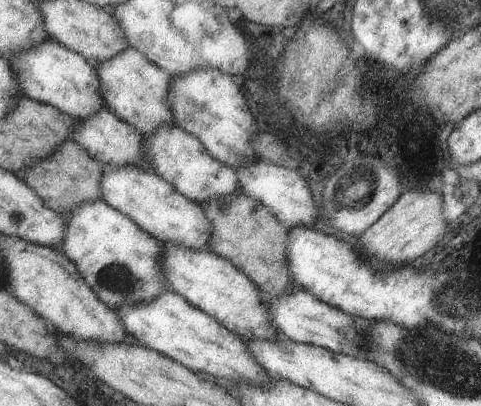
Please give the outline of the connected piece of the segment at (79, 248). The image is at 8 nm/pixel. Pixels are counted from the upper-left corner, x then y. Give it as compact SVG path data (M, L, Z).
M102 199L82 201L60 217L66 223L66 229L62 243L52 249L66 255L100 303L116 311L126 303L148 303L168 289L160 271L162 245L148 233L140 231L128 217L108 207Z

